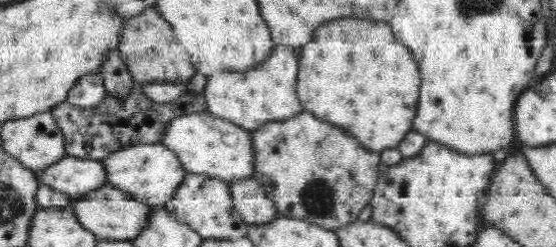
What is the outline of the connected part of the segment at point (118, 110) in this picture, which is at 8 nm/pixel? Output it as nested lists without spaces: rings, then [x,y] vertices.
[[[137,86],[125,99],[107,93],[103,102],[96,107],[78,108],[62,101],[49,111],[64,134],[66,156],[102,161],[121,148],[158,143],[171,120],[192,113],[202,113],[206,108],[207,101],[203,93],[196,95],[186,90],[182,96],[176,97],[176,100],[157,103],[141,94]]]

